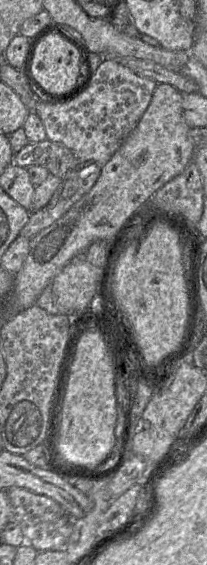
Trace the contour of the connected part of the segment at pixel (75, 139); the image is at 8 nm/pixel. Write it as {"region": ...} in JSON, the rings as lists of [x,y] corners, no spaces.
{"region":[[[104,59],[92,74],[87,90],[64,104],[36,100],[34,111],[42,120],[47,139],[69,148],[79,159],[79,165],[95,162],[104,166],[123,143],[149,106],[157,83],[137,75],[122,64]]]}

